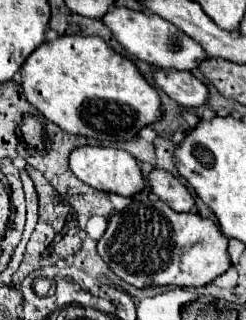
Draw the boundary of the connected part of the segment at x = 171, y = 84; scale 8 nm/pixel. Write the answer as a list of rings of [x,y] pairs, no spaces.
[[[157,68],[153,74],[155,88],[163,90],[179,106],[195,108],[207,102],[207,86],[197,80],[191,72],[181,72],[173,68]]]

